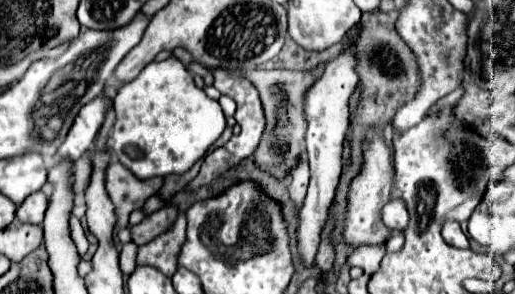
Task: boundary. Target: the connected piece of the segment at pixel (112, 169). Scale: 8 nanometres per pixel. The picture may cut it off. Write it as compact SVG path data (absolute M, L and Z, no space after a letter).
M111 163L107 169L107 193L115 205L117 213L117 229L127 227L129 215L135 209L141 209L143 203L161 189L163 179L137 179L129 169L125 169L121 163Z

